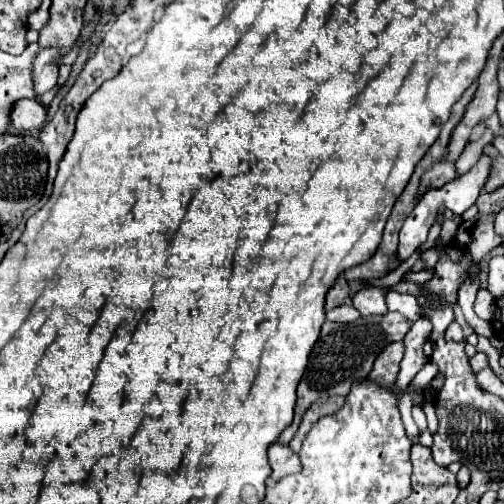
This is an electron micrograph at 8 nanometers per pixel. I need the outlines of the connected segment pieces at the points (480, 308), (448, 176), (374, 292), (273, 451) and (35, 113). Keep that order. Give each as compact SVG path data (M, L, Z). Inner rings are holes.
M481 288L477 292L477 300L475 300L475 312L479 318L483 320L493 320L495 314L495 298L491 294L487 294L485 288Z
M437 162L433 168L429 168L429 172L425 172L425 176L421 180L421 192L443 186L455 178L457 178L457 172L451 162Z
M383 288L359 290L353 296L353 306L361 312L361 316L379 316L379 314L385 314L387 312L385 294L387 294L387 290L383 290Z
M277 442L269 446L269 462L273 468L273 474L271 474L273 480L281 480L283 476L295 474L301 468L299 456L289 446L283 446Z
M33 98L33 100L17 100L11 106L11 128L15 130L33 130L39 128L47 120L45 108Z

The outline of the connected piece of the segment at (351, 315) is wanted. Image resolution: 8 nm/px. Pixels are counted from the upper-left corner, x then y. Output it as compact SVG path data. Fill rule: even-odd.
M343 304L343 306L337 306L337 308L329 310L329 312L327 312L327 320L347 324L347 322L355 322L355 320L359 320L359 312L357 312L353 306Z

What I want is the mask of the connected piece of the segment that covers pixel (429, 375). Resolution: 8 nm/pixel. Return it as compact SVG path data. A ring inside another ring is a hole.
M428 362L418 372L418 374L410 383L409 387L414 390L417 389L425 390L437 373L438 373L437 365L433 364L432 362Z

